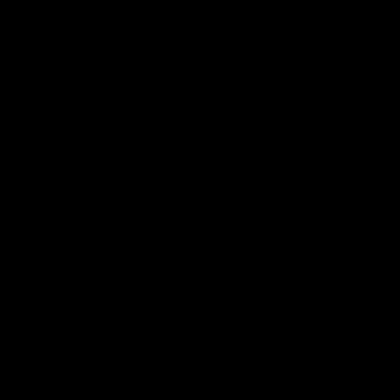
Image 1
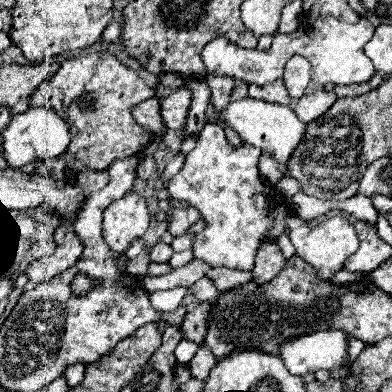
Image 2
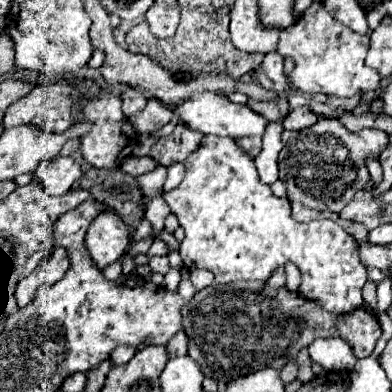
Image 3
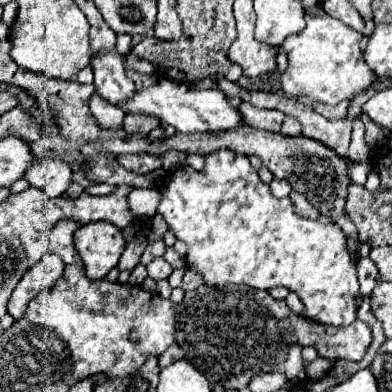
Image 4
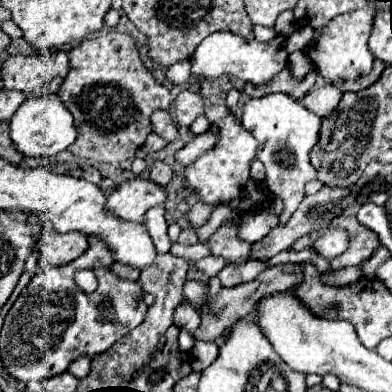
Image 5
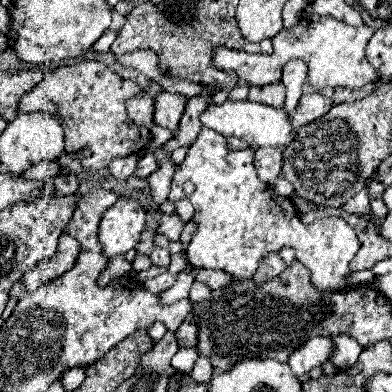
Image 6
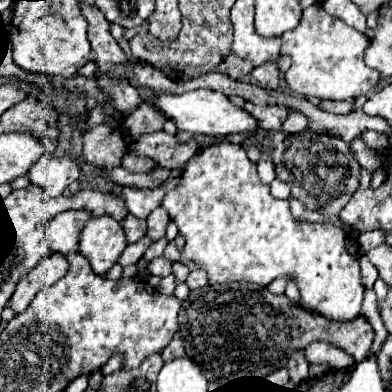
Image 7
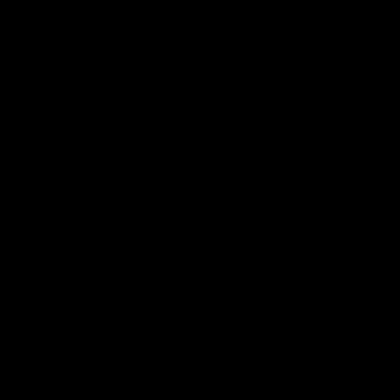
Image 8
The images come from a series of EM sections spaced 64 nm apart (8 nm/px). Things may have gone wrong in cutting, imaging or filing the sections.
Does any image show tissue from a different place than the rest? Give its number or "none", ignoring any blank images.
none

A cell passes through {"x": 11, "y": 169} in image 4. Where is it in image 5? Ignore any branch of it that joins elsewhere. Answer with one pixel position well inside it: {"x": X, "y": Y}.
{"x": 42, "y": 127}

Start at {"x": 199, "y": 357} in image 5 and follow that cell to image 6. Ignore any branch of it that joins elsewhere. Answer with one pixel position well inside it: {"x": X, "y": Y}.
{"x": 202, "y": 375}

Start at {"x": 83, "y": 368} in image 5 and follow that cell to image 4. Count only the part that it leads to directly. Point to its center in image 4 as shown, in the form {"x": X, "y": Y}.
{"x": 82, "y": 391}

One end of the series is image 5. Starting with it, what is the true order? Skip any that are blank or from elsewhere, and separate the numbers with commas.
5, 2, 6, 3, 7, 4

